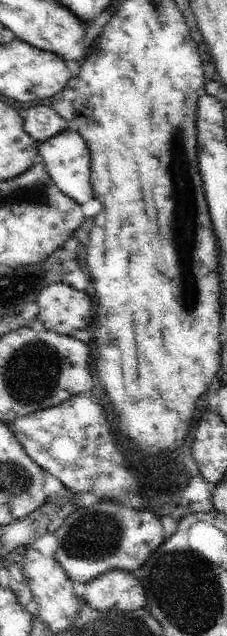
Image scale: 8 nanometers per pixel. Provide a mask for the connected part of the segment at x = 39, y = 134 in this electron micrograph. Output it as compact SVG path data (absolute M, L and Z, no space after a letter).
M46 106L30 107L24 112L24 131L39 143L66 131L71 123Z

